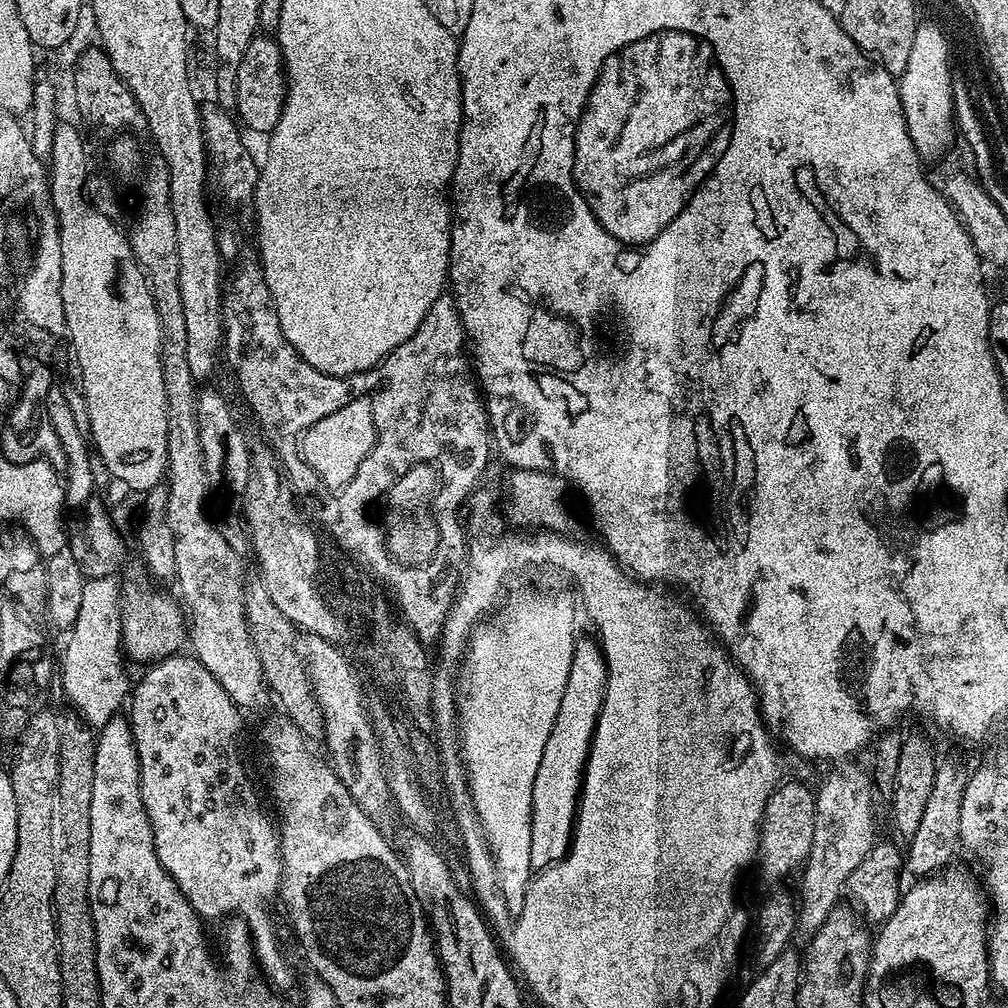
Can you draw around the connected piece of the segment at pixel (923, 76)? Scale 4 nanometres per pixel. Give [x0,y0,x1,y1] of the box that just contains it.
[898,22,958,161]

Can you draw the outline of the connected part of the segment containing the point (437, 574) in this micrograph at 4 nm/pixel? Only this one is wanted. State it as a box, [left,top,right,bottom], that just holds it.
[420,452,474,596]

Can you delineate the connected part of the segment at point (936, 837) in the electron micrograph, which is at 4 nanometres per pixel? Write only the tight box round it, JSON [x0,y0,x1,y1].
[906,759,970,878]

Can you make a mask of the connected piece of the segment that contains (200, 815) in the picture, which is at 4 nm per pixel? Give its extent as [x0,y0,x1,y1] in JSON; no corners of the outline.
[130,654,296,989]

